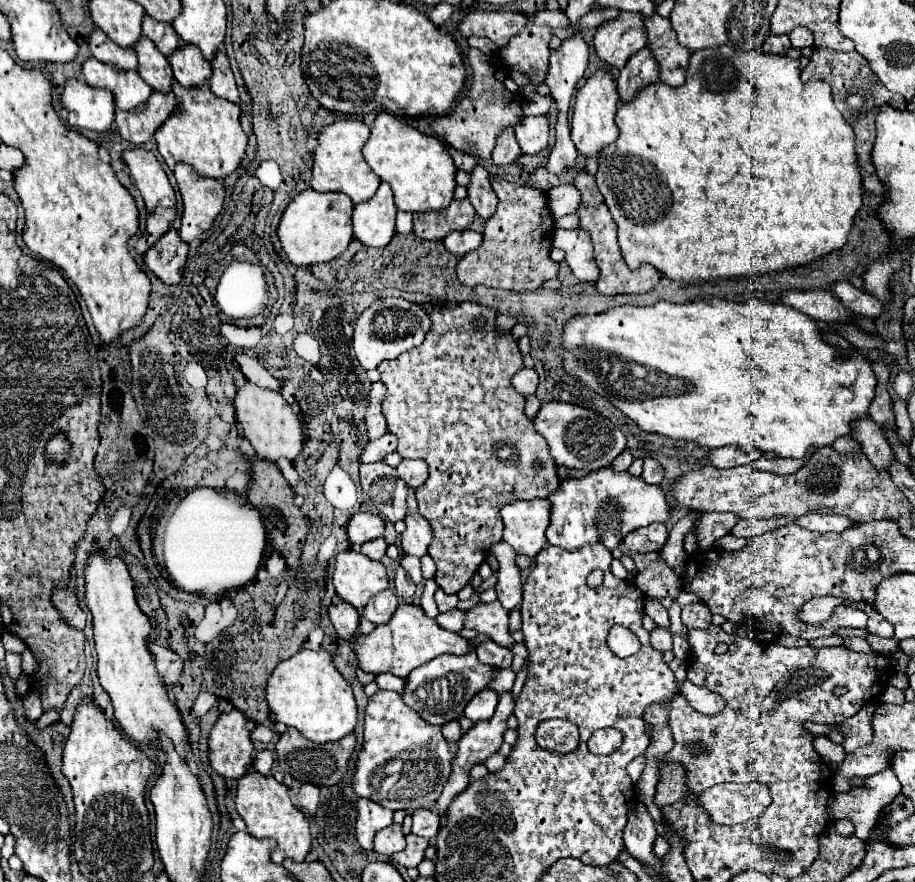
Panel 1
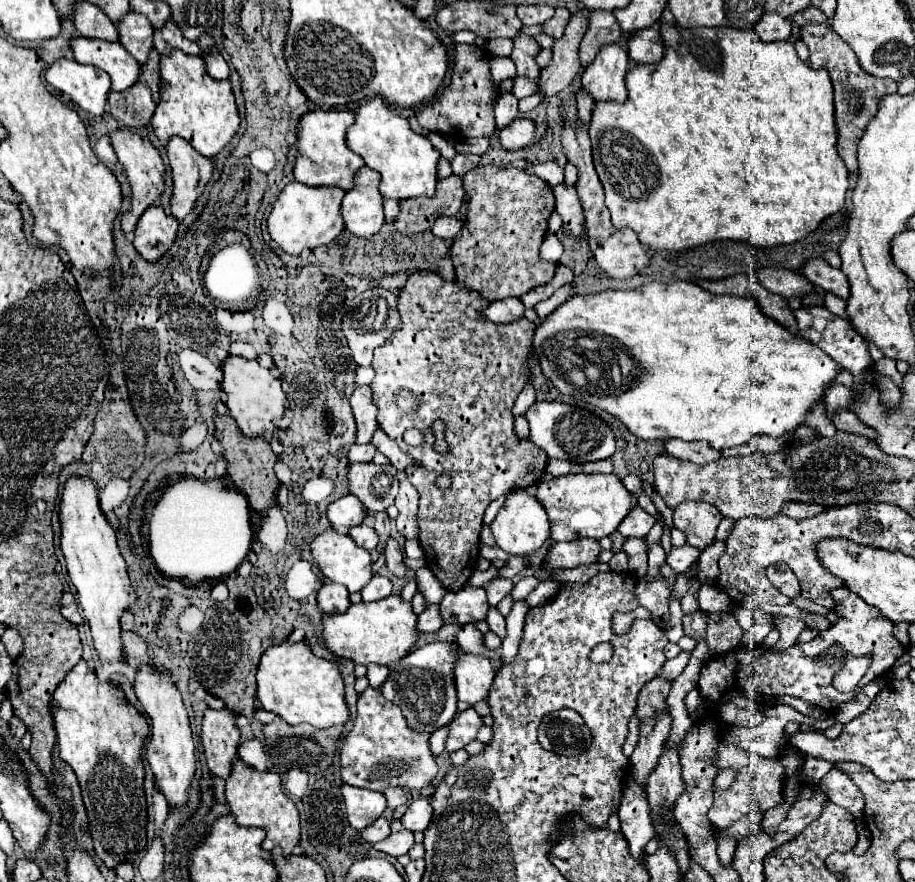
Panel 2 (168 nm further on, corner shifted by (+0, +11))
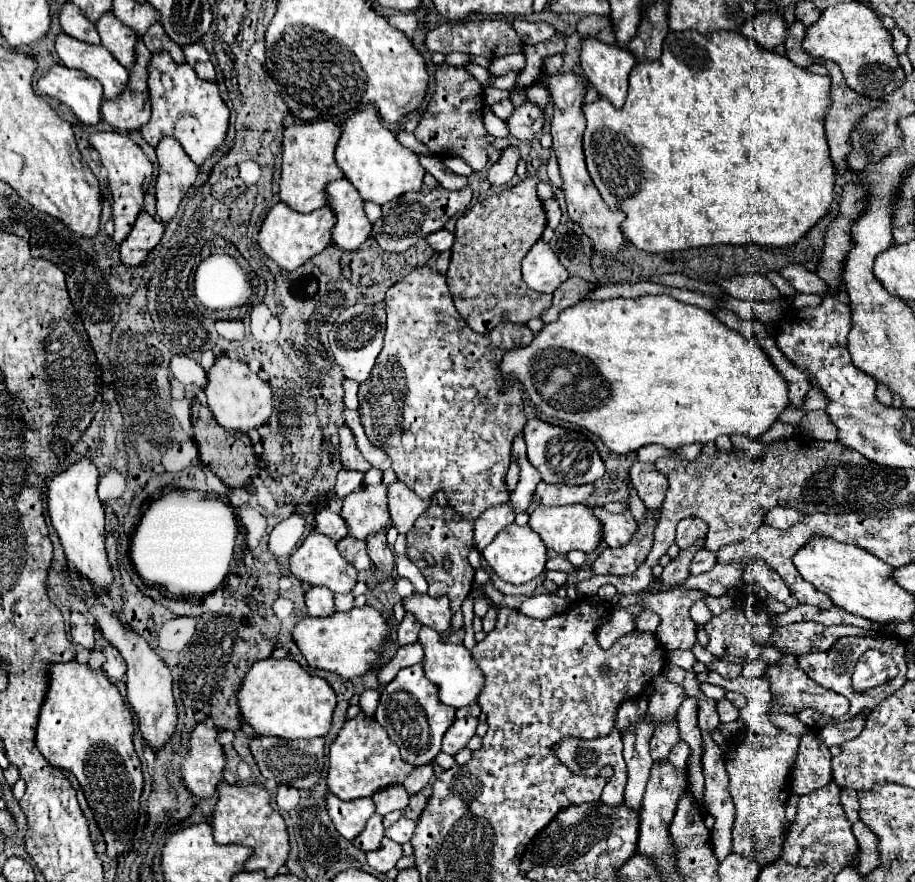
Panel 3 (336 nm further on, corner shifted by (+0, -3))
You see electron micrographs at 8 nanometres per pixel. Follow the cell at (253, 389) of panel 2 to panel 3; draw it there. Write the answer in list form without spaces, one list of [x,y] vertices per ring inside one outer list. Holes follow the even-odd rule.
[[[227,356],[215,358],[211,370],[207,372],[207,384],[203,392],[215,420],[227,430],[249,432],[253,428],[259,428],[269,420],[273,410],[273,394],[269,384],[265,384],[255,372],[251,372],[245,362],[231,360]]]

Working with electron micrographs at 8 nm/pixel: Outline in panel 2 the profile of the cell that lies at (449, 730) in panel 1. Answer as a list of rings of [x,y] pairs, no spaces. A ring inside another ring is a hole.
[[[447,726],[441,728],[441,730],[435,730],[431,734],[431,752],[433,754],[445,752],[445,740],[447,740]]]

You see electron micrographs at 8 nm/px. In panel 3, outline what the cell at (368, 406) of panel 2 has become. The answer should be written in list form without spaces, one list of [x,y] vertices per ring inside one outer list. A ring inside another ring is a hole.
[[[347,426],[339,428],[339,456],[341,456],[341,466],[343,470],[357,470],[357,472],[367,472],[371,464],[365,464],[365,458],[355,446],[353,432]]]

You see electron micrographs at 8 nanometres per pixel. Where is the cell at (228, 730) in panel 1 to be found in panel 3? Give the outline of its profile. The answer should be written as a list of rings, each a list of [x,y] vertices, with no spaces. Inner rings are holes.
[[[205,722],[197,724],[189,738],[187,756],[181,760],[181,782],[197,798],[215,796],[217,784],[223,780],[225,754],[217,742],[217,728]]]

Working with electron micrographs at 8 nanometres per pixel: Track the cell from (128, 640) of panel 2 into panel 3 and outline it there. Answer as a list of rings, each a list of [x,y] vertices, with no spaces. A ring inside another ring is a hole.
[[[107,646],[103,648],[103,656],[105,656],[105,664],[103,664],[103,670],[107,674],[107,678],[111,682],[117,682],[125,676],[125,660],[121,658],[121,654],[117,652],[117,648],[113,646]]]

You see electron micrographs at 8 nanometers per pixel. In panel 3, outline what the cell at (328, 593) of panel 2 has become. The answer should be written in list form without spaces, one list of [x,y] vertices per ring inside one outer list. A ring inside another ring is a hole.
[[[309,586],[305,590],[305,606],[309,616],[331,616],[335,612],[333,592],[321,586]]]

